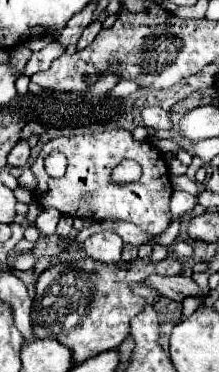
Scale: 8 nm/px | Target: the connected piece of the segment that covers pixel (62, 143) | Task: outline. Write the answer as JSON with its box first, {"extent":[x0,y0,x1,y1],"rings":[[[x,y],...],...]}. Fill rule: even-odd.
{"extent":[31,128,173,236],"rings":[[[117,128],[117,130],[103,130],[103,132],[93,132],[93,134],[53,138],[43,146],[41,154],[31,164],[31,170],[39,182],[37,188],[33,190],[33,196],[41,208],[55,208],[61,214],[67,214],[71,218],[91,218],[95,222],[101,222],[101,220],[131,222],[151,236],[161,234],[171,224],[169,198],[173,194],[173,188],[167,176],[165,160],[149,142],[135,142],[129,130]],[[53,150],[63,152],[69,160],[67,172],[59,180],[51,178],[43,166],[45,158]],[[125,158],[135,160],[143,168],[141,182],[119,186],[109,180],[111,170]],[[81,192],[91,192],[89,204],[79,198]]]}

